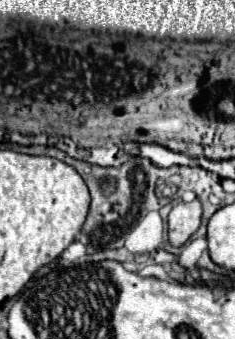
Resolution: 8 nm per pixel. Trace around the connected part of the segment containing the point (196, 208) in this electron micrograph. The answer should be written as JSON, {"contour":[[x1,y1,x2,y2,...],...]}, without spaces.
{"contour":[[200,200,192,202,178,202,168,216,168,228,170,228,170,244,182,246,200,226,202,218,202,204]]}

